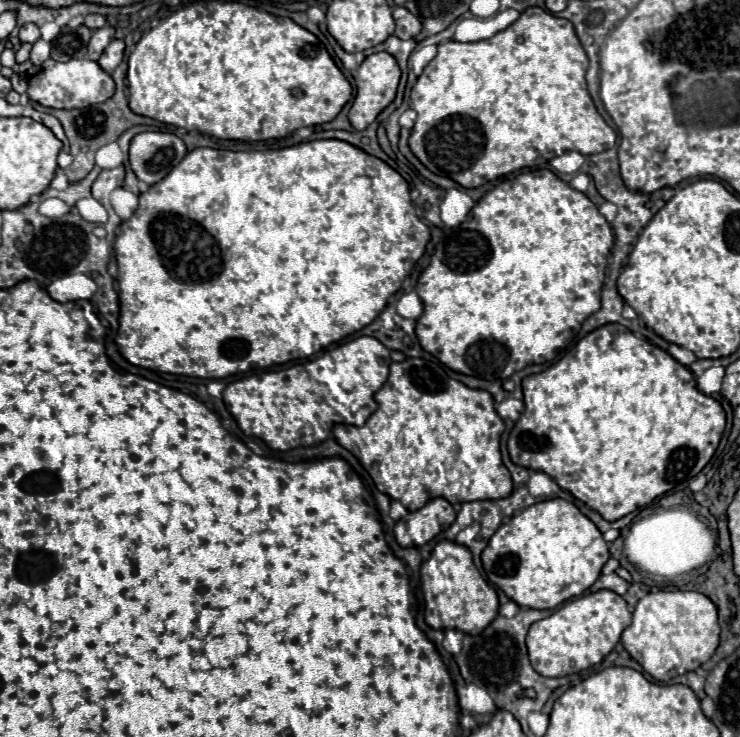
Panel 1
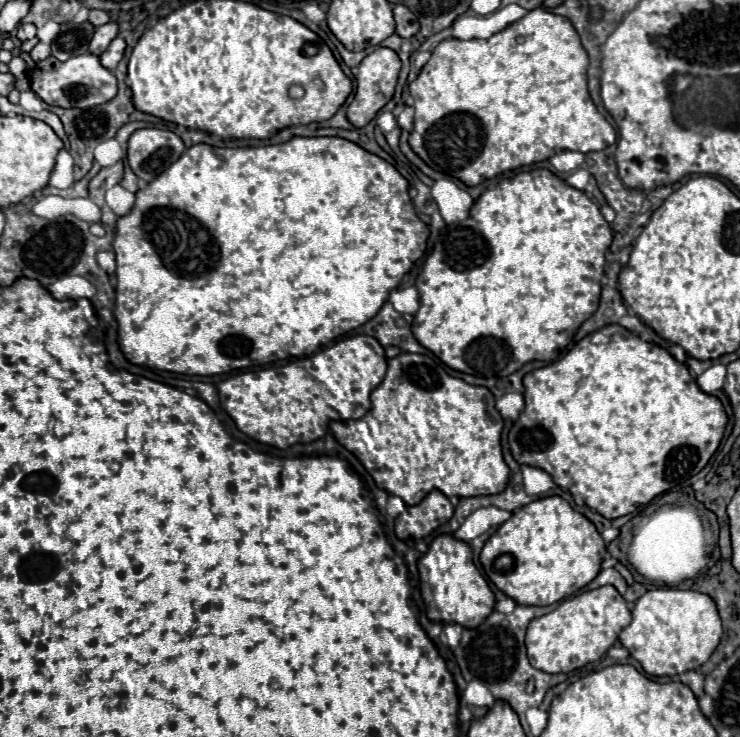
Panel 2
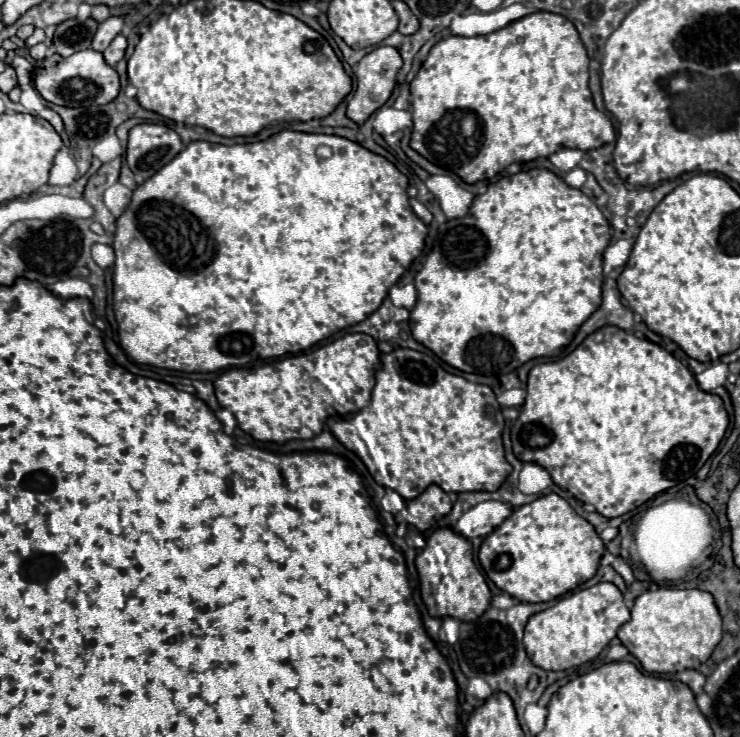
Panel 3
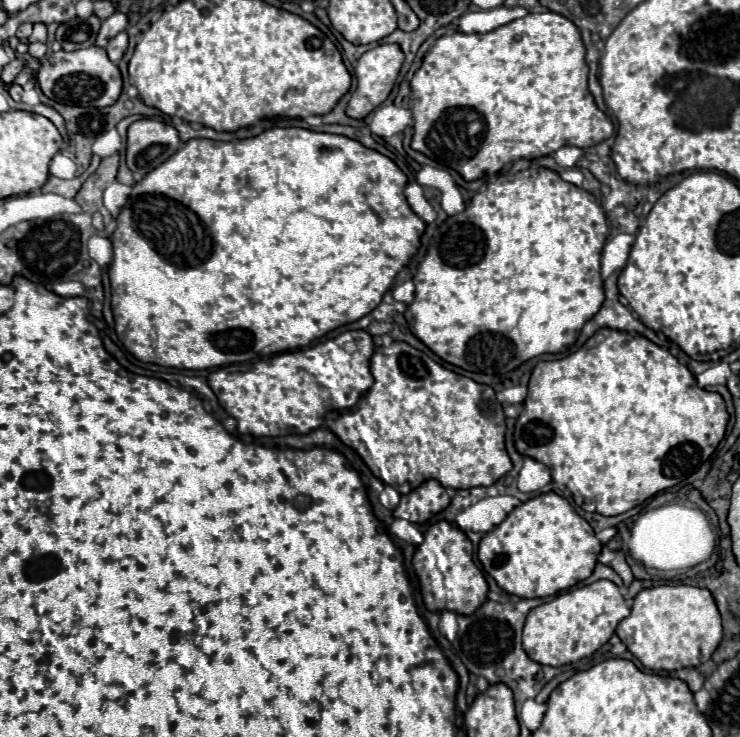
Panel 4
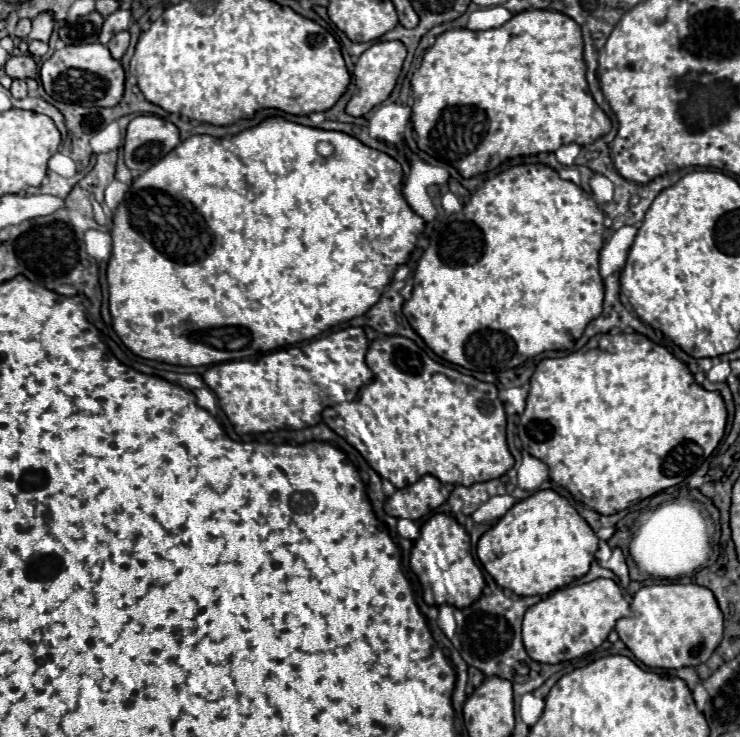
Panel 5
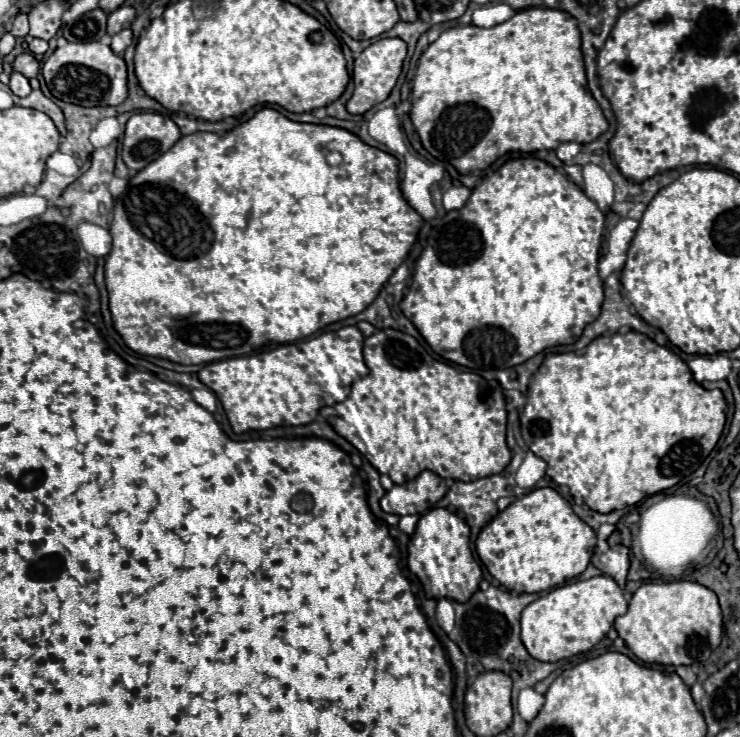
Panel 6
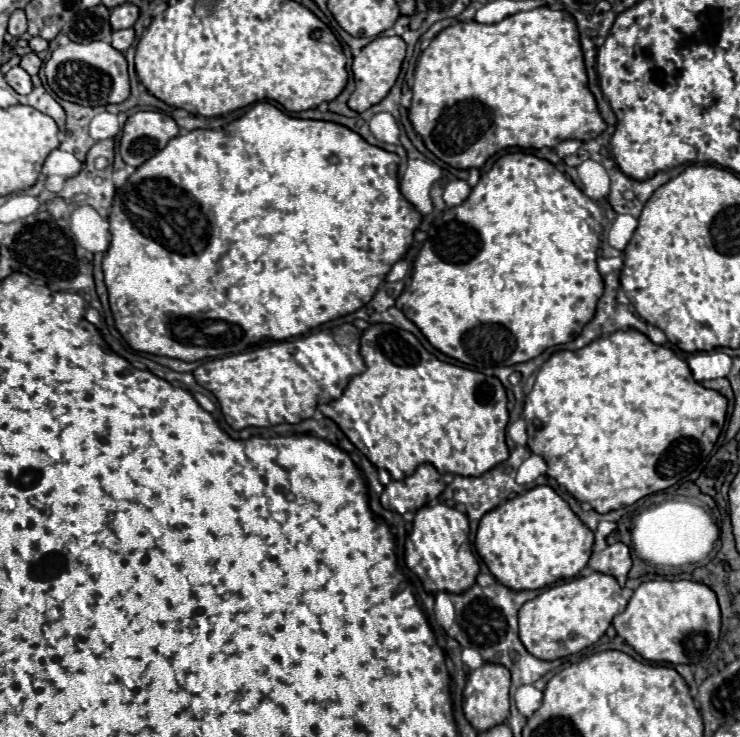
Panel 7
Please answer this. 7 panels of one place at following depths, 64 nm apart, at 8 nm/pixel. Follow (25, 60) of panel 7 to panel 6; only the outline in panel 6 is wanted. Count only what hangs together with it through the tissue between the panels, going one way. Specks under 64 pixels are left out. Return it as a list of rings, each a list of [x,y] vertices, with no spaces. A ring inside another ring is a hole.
[[[20,54],[14,60],[14,70],[24,74],[26,78],[34,78],[38,74],[38,68],[40,68],[40,62],[32,54]]]

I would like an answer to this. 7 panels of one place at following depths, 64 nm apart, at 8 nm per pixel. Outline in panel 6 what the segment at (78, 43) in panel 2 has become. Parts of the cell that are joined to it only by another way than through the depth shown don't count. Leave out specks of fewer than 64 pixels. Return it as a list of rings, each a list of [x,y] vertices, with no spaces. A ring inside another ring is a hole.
[[[96,8],[80,16],[72,26],[64,26],[64,38],[68,42],[92,42],[106,38],[106,18],[108,14],[102,8]]]

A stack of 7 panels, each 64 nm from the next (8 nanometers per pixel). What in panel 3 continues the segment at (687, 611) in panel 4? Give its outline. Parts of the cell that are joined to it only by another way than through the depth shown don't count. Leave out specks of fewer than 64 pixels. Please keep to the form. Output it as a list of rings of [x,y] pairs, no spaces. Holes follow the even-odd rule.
[[[656,588],[634,600],[632,618],[620,626],[618,638],[652,674],[674,674],[704,664],[722,638],[722,618],[710,592],[696,588]]]

